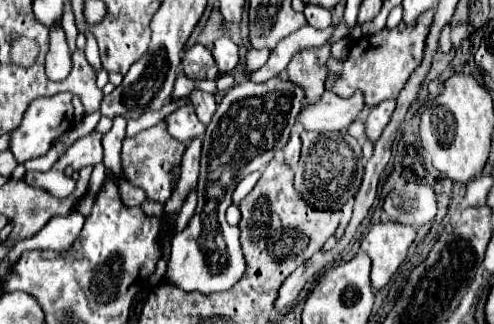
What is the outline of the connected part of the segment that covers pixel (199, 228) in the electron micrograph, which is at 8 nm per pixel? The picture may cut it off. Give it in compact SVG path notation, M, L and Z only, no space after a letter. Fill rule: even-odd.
M273 77L263 83L245 81L231 87L207 125L201 153L201 175L197 185L197 211L183 233L177 233L171 241L171 257L163 281L183 291L199 291L203 295L227 291L233 287L243 271L245 259L239 247L239 229L225 221L225 209L231 205L231 193L235 185L249 173L261 171L289 141L291 125L301 111L303 91Z

